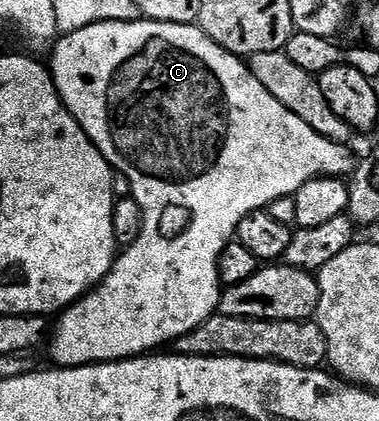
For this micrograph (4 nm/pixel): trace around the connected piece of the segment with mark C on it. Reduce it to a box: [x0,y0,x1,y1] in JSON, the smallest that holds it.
[50,17,357,368]

